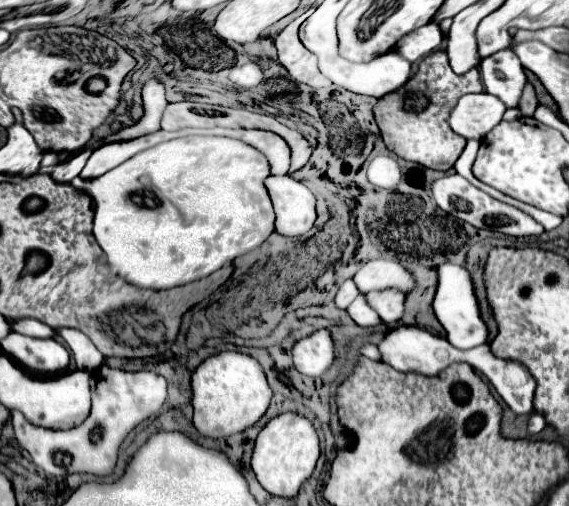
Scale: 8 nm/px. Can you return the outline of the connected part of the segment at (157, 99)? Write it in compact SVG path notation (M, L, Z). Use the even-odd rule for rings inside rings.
M153 76L153 78L149 78L149 80L143 84L143 108L145 108L143 118L141 118L137 124L127 126L127 128L121 128L119 132L103 138L101 144L121 142L121 140L133 140L133 138L147 136L147 134L157 132L157 130L161 128L159 122L161 122L161 116L163 116L163 112L165 112L165 106L167 106L165 86L163 86L163 82L159 80L159 76Z

